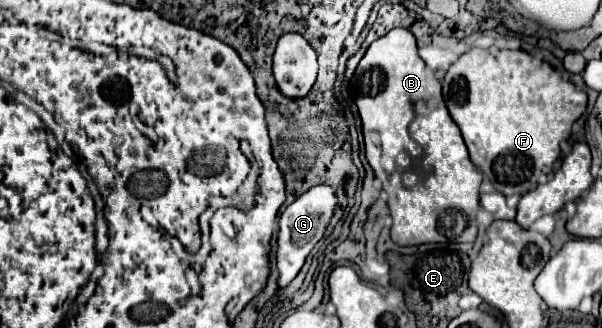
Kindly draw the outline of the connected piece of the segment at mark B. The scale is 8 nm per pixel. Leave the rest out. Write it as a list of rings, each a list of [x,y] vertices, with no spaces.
[[[392,29],[384,37],[376,39],[362,57],[356,69],[356,79],[360,79],[360,87],[364,93],[356,97],[356,105],[362,117],[366,159],[372,165],[376,177],[382,181],[384,191],[388,193],[388,207],[394,219],[392,225],[394,243],[424,245],[424,243],[476,241],[478,235],[476,211],[480,207],[482,171],[470,161],[462,133],[442,101],[442,85],[434,77],[434,71],[418,55],[414,35],[408,29]]]

